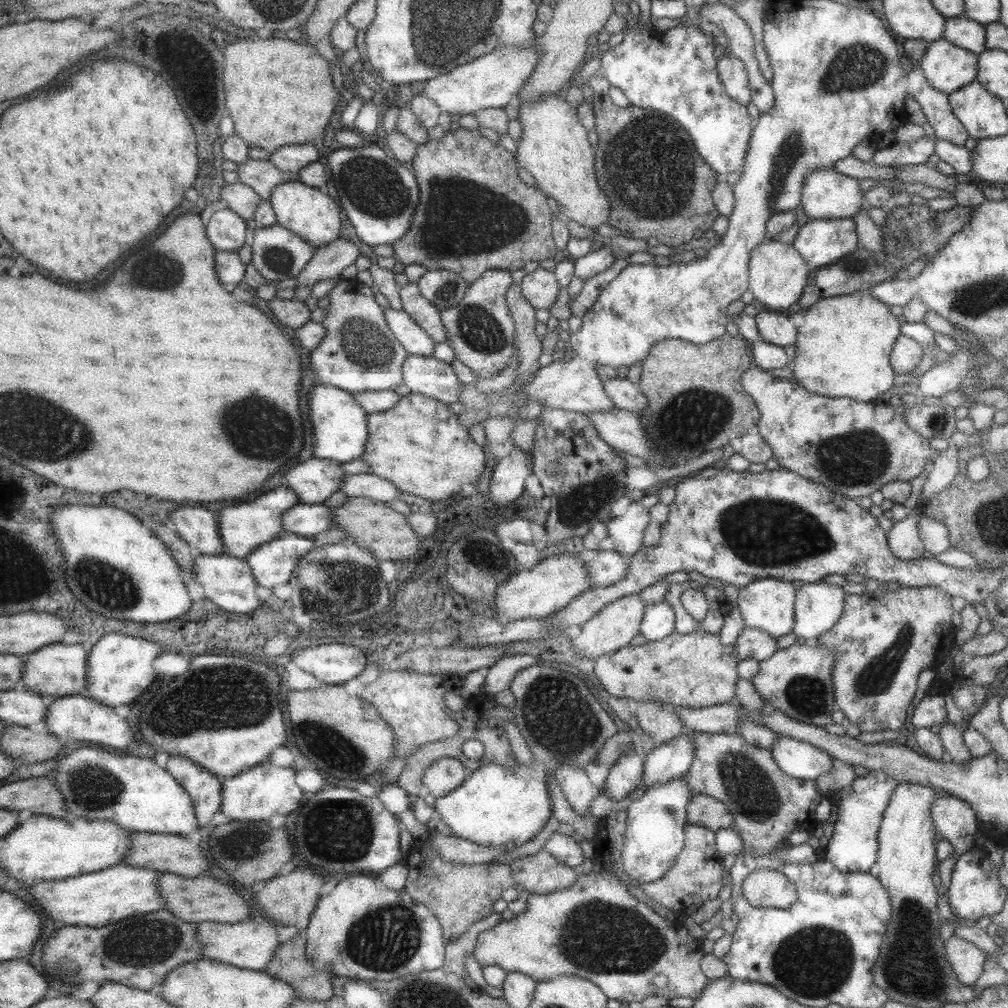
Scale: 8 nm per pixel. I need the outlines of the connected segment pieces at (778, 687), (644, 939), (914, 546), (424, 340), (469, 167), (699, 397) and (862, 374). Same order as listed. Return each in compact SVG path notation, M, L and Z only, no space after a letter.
M797 642L787 648L778 648L769 658L758 662L757 674L751 678L751 685L755 692L765 702L770 710L780 710L789 718L803 724L823 726L830 723L831 713L835 710L833 696L833 682L831 681L831 669L834 663L834 650L826 646L807 647Z
M608 871L584 875L579 872L575 883L548 894L524 895L527 908L510 920L501 919L491 929L479 932L472 955L483 965L495 965L509 972L526 974L536 982L551 980L560 974L585 978L601 989L608 1000L641 1002L648 996L660 996L669 1001L679 996L698 998L708 978L700 969L704 955L700 940L691 937L680 923L660 918L649 906L631 896L625 886Z
M908 514L903 520L894 521L886 533L887 547L901 560L913 560L923 556L924 548L917 531L916 516Z
M384 309L384 319L393 336L404 346L408 354L432 356L435 342L429 335L411 320L403 310Z
M459 127L455 131L445 130L444 135L440 139L429 138L423 144L417 145L417 150L410 162L411 168L409 170L413 172L415 182L417 183L419 199L413 209L406 233L403 233L402 237L399 237L397 240L394 240L394 243L390 244L393 249L392 256L396 262L404 265L419 265L426 268L427 271L437 269L450 270L460 274L465 282L470 283L477 280L482 272L489 269L501 269L511 273L516 268L523 268L523 264L529 262L529 260L538 262L545 260L545 258L553 259L553 256L555 256L557 248L554 245L552 226L550 225L550 218L552 216L550 201L545 199L544 194L535 188L535 185L528 185L519 179L516 160L503 146L485 138L478 130L467 130Z
M726 332L702 345L663 339L650 346L641 362L638 382L647 406L637 416L663 456L681 462L697 458L756 428L760 415L740 380L741 373L753 366L750 344L741 336L730 337Z
M856 291L847 295L820 298L803 311L803 324L797 327L794 358L790 360L791 380L804 390L818 396L851 398L857 402L879 400L883 393L893 392L893 379L896 375L889 364L889 353L895 339L901 334L899 316L895 310L875 300L866 291Z

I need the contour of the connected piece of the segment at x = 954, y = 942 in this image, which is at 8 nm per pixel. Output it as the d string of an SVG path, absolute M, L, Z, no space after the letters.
M953 935L944 944L945 960L950 964L957 982L965 986L974 985L981 974L981 968L983 968L986 958L985 953L971 942L961 940Z

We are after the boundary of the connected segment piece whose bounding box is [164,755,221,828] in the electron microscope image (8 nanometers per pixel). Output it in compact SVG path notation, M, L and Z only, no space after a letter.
M169 755L164 769L177 779L193 799L198 828L207 826L220 807L221 779L182 756Z

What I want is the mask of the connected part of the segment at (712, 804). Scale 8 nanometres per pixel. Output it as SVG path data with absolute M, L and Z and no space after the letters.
M694 793L687 801L685 820L687 824L704 826L715 832L720 828L730 828L732 820L728 808L710 796Z

